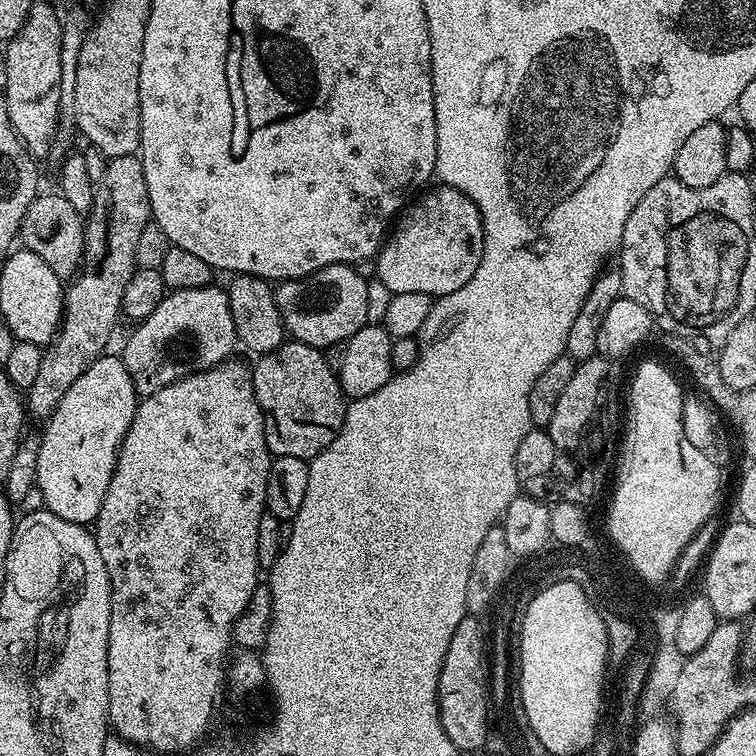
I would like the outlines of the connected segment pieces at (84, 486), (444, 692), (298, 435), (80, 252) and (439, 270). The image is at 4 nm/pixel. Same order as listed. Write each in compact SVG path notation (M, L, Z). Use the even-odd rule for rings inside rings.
M111 354L99 356L62 394L62 402L43 425L44 436L39 437L36 487L42 490L47 511L75 524L88 526L96 521L137 403L138 393L123 359Z
M466 614L450 638L450 650L442 662L438 678L438 710L442 730L457 753L476 752L488 743L490 731L490 682L484 676L489 666L490 648L486 643L485 624L476 614Z
M285 342L272 352L263 353L257 364L251 365L254 394L258 398L258 406L264 415L264 433L268 450L273 457L290 455L305 461L312 460L338 434L344 425L344 409L346 397L340 388L340 377L328 364L328 357L321 349L312 348L299 342Z
M37 194L30 206L26 206L18 240L27 251L38 254L38 258L42 258L42 262L46 262L46 266L50 266L54 274L62 278L71 278L77 275L84 258L84 225L82 213L74 210L74 206L70 206L70 202L66 202L64 196Z
M429 187L419 199L407 205L374 257L376 276L388 294L421 292L433 298L445 296L466 286L474 278L478 262L482 262L484 220L478 206L456 188L435 187Z

